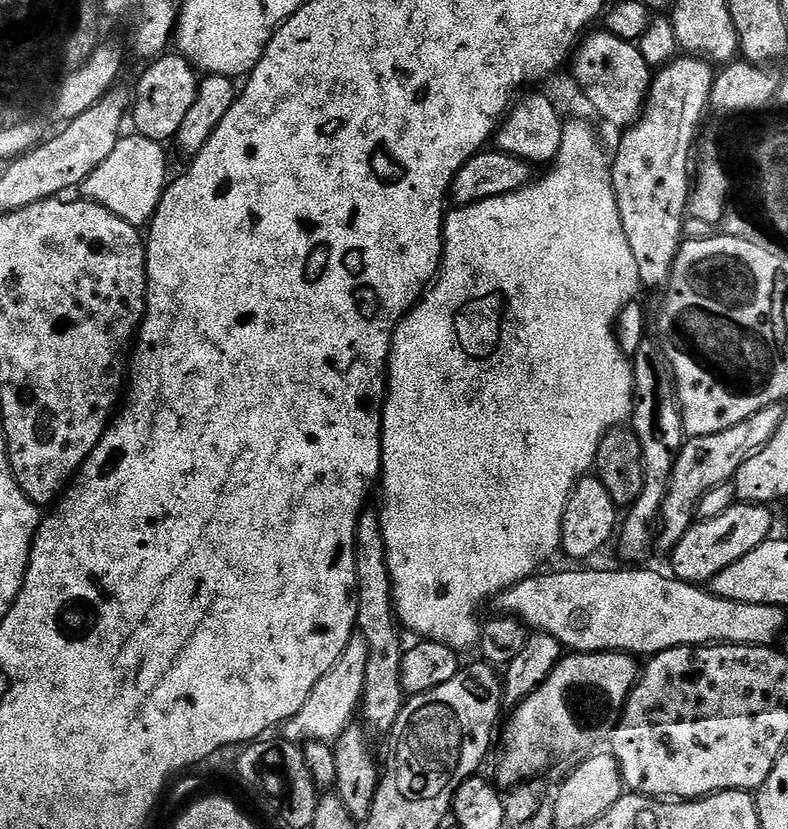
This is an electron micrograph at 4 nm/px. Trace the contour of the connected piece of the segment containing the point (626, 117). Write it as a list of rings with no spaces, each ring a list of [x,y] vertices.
[[[606,30],[596,31],[589,31],[571,53],[572,76],[584,91],[581,92],[583,99],[590,101],[595,115],[619,130],[626,130],[644,111],[654,72],[633,41],[618,38]]]

